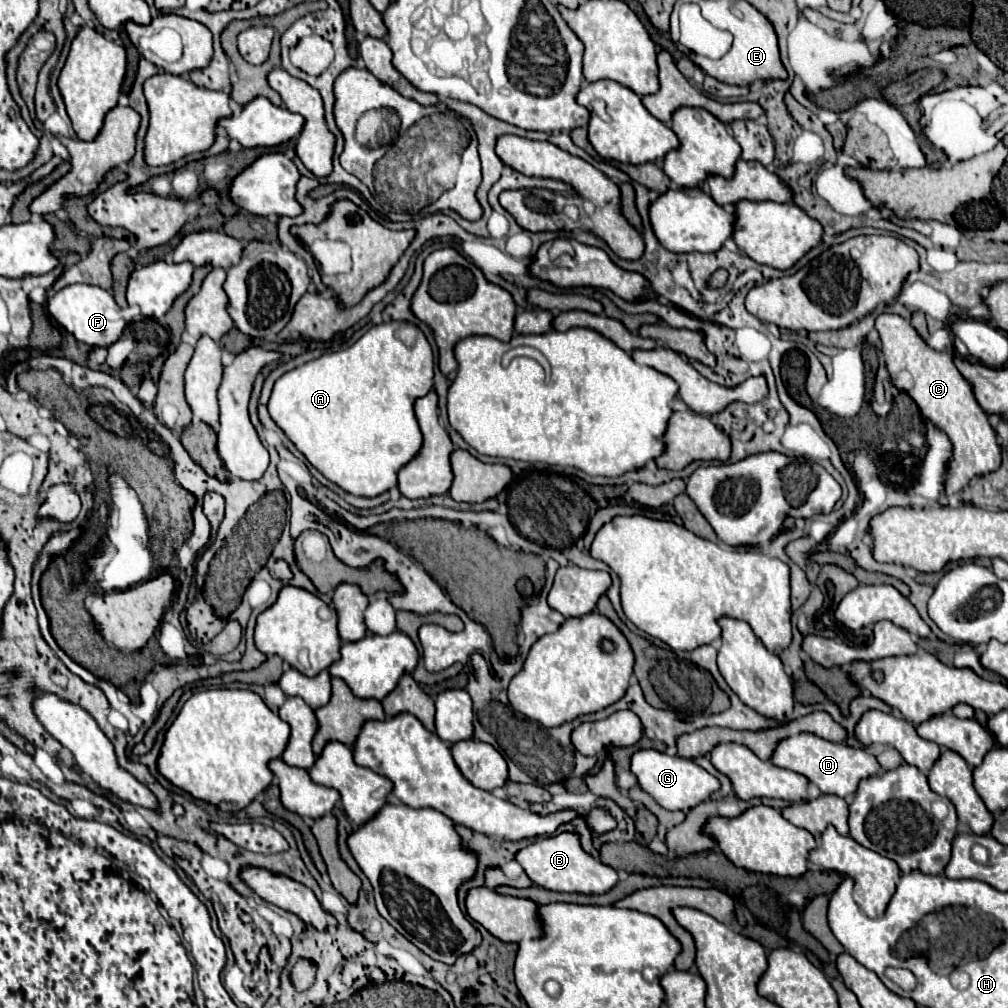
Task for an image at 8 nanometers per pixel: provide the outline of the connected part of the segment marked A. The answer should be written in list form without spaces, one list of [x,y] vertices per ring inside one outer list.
[[[396,322],[372,326],[350,348],[282,374],[268,402],[270,418],[308,462],[354,496],[374,498],[398,486],[398,470],[422,448],[414,402],[432,390],[434,356],[422,332],[416,346],[408,348],[394,336],[396,326]]]

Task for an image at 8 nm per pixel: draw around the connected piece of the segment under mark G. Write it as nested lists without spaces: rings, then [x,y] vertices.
[[[655,749],[638,750],[632,756],[632,772],[636,774],[642,790],[646,790],[666,810],[688,812],[690,808],[708,800],[710,794],[720,788],[718,778],[700,768],[693,759],[668,756]]]

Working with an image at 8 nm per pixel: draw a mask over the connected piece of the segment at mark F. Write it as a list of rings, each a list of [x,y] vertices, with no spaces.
[[[72,284],[60,292],[54,292],[50,288],[48,290],[48,312],[64,330],[74,334],[76,340],[80,340],[88,346],[110,346],[112,342],[116,342],[122,336],[122,332],[126,328],[126,320],[122,318],[112,292],[108,292],[100,286]]]

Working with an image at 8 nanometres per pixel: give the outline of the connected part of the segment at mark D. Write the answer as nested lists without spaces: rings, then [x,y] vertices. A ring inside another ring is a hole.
[[[798,734],[792,738],[786,738],[778,744],[772,762],[780,768],[788,768],[794,772],[804,774],[812,784],[816,784],[824,794],[834,794],[840,798],[852,798],[858,782],[868,776],[880,774],[880,764],[874,754],[868,754],[862,748],[852,748],[846,744],[834,744],[824,738],[818,738],[814,734]]]

